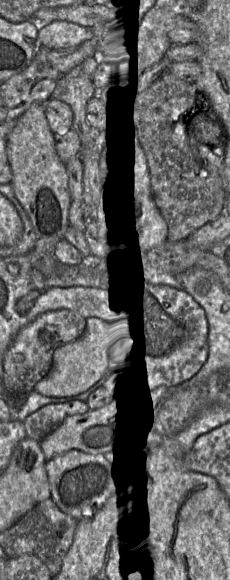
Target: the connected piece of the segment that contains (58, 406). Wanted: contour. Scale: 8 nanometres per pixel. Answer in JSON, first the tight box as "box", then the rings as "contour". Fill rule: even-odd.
{"box":[23,400,88,442],"contour":[[[82,400],[46,404],[23,420],[27,437],[40,442],[55,430],[66,417],[83,414],[88,410],[88,404]]]}

